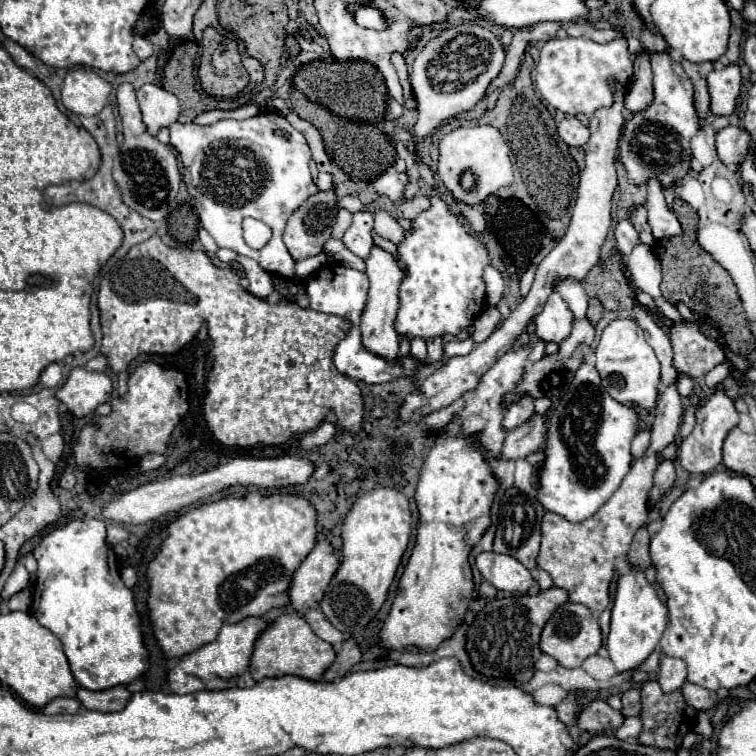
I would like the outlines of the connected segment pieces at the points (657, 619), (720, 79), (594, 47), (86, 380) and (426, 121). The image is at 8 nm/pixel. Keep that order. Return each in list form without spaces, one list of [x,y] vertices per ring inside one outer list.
[[[629,565],[629,571],[619,575],[617,581],[617,593],[611,611],[611,631],[607,637],[607,651],[617,671],[621,673],[621,671],[637,669],[657,647],[667,623],[669,623],[667,605],[661,603],[655,587],[647,581],[645,573]]]
[[[727,65],[723,69],[715,69],[707,77],[709,95],[711,95],[711,111],[715,115],[731,115],[735,111],[735,103],[741,91],[741,71],[739,65]]]
[[[585,37],[549,39],[539,53],[535,69],[535,89],[543,99],[567,115],[593,115],[601,107],[613,105],[615,83],[627,89],[633,77],[633,61],[627,51],[627,39],[619,37],[609,43],[595,43]]]
[[[75,367],[71,369],[67,383],[57,391],[57,399],[65,403],[75,417],[83,417],[93,413],[97,405],[107,403],[111,391],[113,383],[107,373]]]
[[[461,23],[443,29],[437,37],[433,37],[415,57],[409,75],[419,111],[419,119],[415,123],[417,141],[441,127],[443,121],[473,109],[481,101],[491,79],[499,75],[503,59],[505,51],[501,41],[477,23]]]

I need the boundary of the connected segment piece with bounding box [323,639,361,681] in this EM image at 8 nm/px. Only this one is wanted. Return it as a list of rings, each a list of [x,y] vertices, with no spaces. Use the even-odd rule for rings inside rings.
[[[347,639],[339,653],[337,653],[337,659],[335,663],[325,671],[323,675],[323,681],[333,681],[333,679],[341,679],[353,665],[357,665],[361,661],[361,651],[357,647],[357,643],[353,639]]]

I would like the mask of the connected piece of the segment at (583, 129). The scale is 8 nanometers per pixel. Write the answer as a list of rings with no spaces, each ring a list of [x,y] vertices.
[[[577,117],[563,119],[557,125],[559,137],[569,145],[569,147],[583,147],[589,141],[589,127],[583,125]]]

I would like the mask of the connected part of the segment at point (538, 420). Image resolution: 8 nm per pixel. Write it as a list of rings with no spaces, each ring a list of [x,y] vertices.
[[[535,413],[521,427],[515,427],[513,431],[507,433],[507,439],[503,443],[503,457],[517,459],[535,453],[541,449],[543,441],[545,441],[545,415]]]

